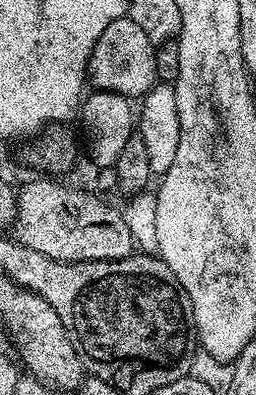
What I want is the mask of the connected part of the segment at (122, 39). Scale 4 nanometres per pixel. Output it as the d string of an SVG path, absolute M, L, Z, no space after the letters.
M128 16L113 19L92 48L87 70L88 81L98 91L117 93L130 100L138 99L144 96L156 81L155 52L156 47L133 19Z

